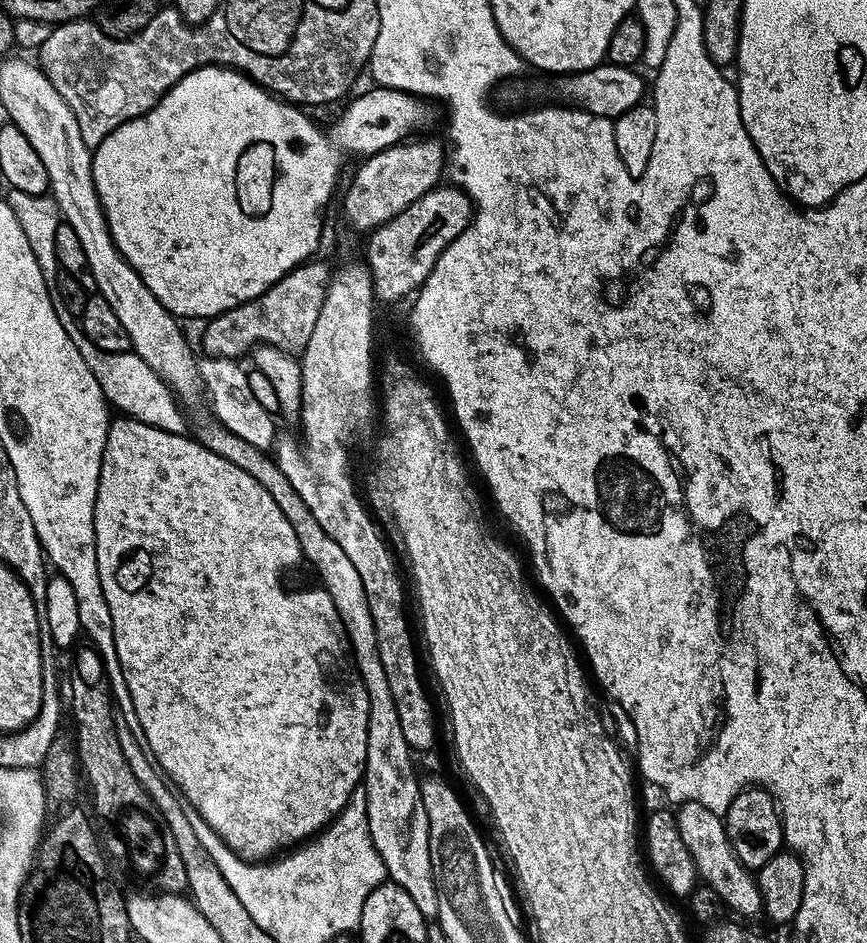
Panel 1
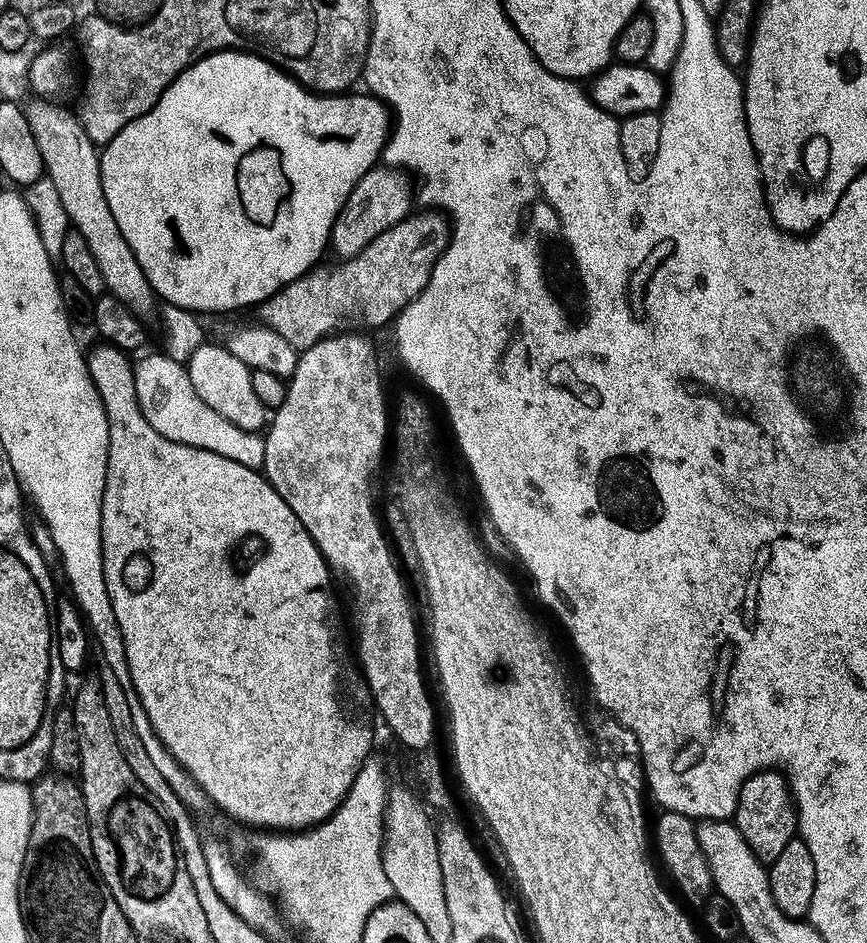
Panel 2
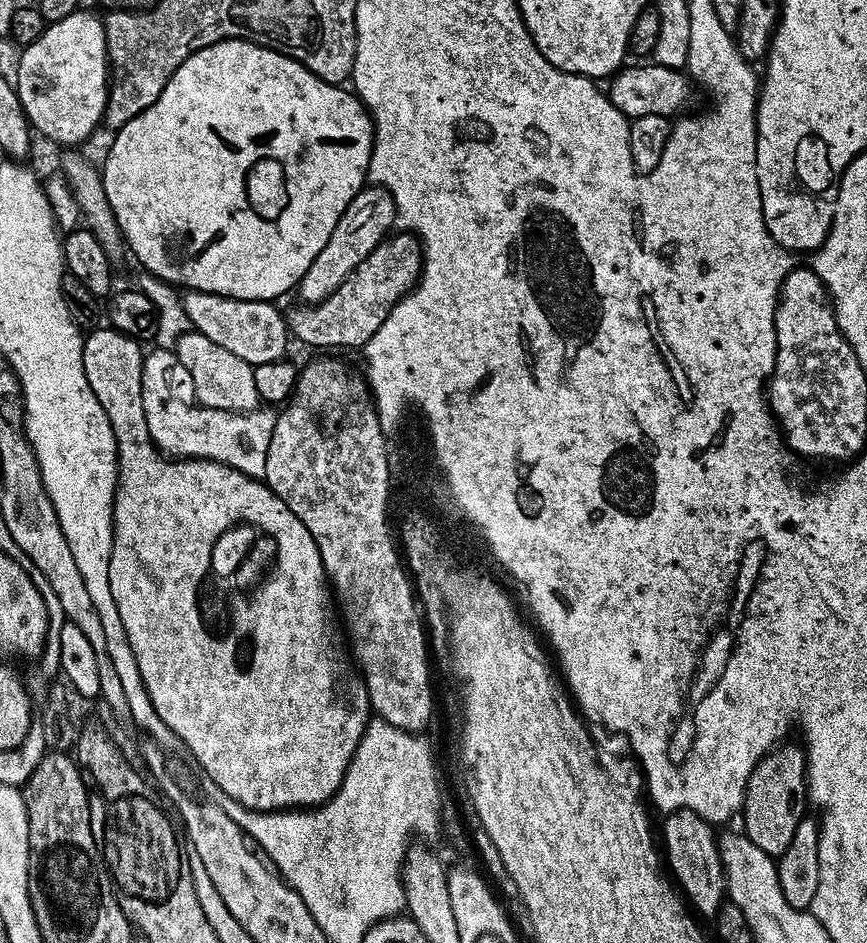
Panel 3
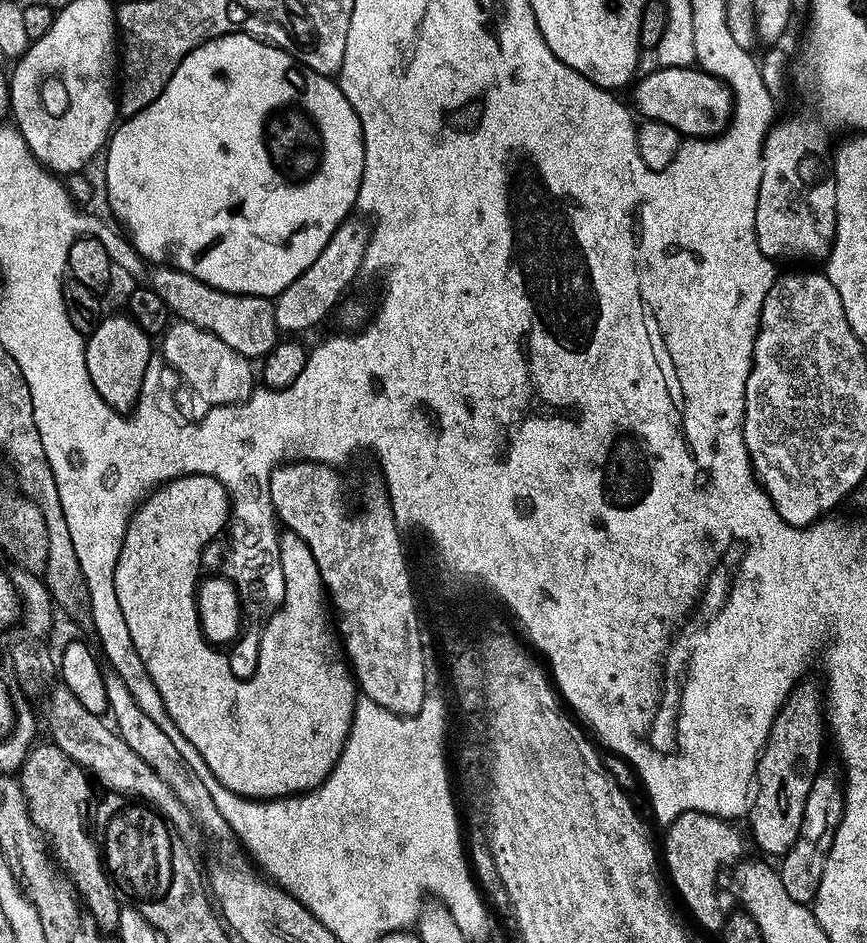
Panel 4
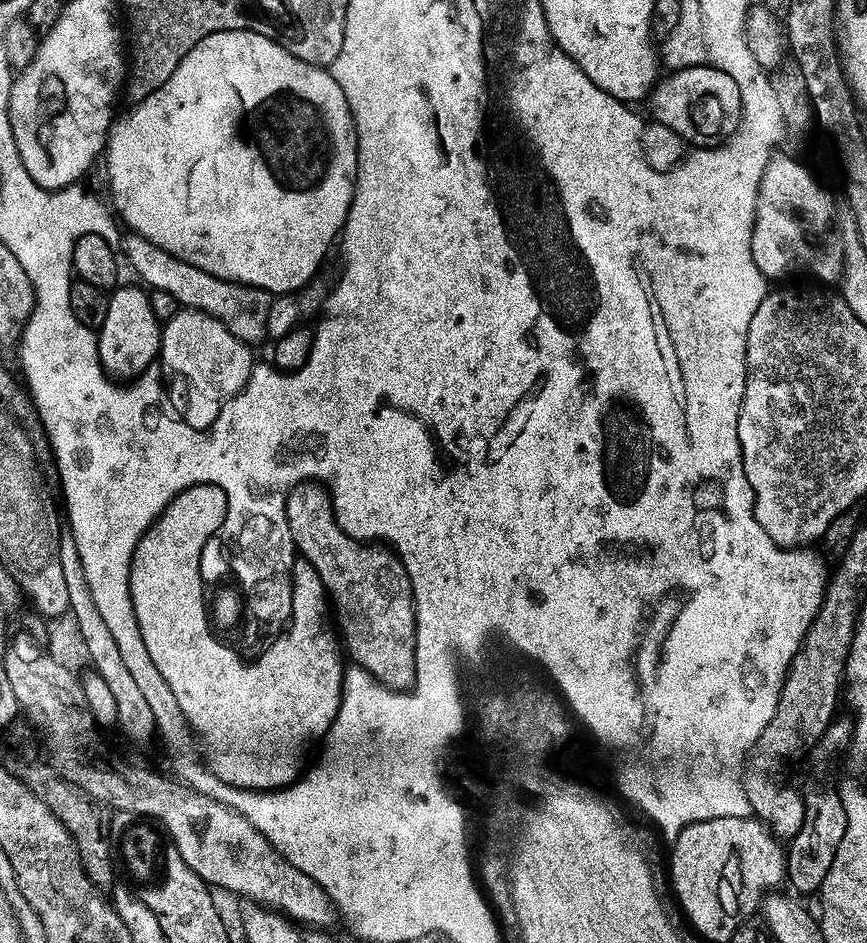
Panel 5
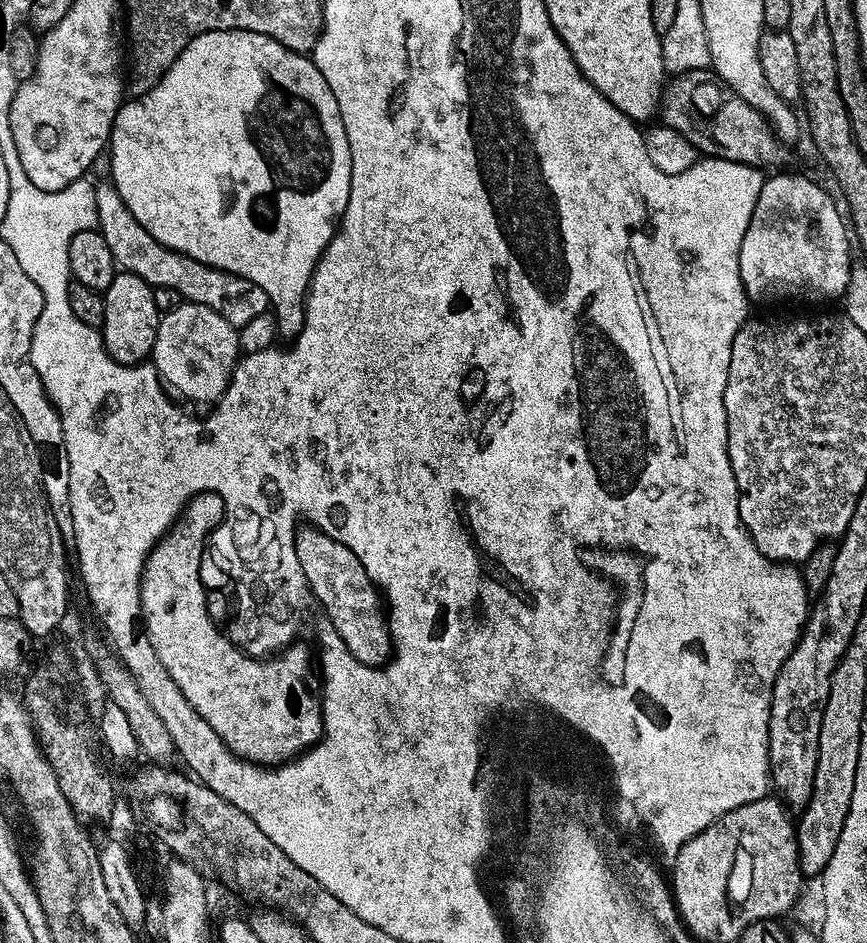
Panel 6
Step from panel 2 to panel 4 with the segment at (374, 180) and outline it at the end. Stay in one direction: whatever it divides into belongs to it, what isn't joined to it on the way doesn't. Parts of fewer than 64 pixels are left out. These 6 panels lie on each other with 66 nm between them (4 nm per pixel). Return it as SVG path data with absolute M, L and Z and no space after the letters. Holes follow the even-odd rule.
M349 218L340 224L338 230L334 230L330 242L326 242L326 250L322 250L322 254L318 254L318 258L314 258L314 266L310 266L301 276L294 278L294 282L290 282L290 286L275 297L274 318L276 319L277 329L281 333L304 332L307 328L322 323L331 314L332 307L339 302L340 295L355 282L356 275L361 275L368 238L363 231L360 233L360 228L354 220Z

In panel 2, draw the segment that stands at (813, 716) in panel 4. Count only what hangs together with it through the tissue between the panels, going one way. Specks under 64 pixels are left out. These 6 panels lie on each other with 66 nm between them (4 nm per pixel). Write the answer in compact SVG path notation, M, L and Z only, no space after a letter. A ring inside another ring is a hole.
M765 770L746 778L738 794L734 823L742 838L746 838L746 846L750 846L756 857L766 866L773 864L798 832L796 802L788 786L788 777L779 770Z

